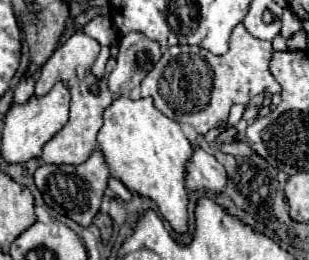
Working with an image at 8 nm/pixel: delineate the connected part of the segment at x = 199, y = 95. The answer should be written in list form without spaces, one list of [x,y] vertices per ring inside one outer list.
[[[238,24],[230,38],[230,50],[224,56],[214,56],[200,46],[172,46],[158,64],[142,80],[142,96],[152,96],[158,110],[178,124],[190,124],[198,134],[212,128],[222,128],[228,122],[228,112],[234,104],[248,104],[260,92],[280,94],[280,84],[270,72],[272,42],[258,40]]]

